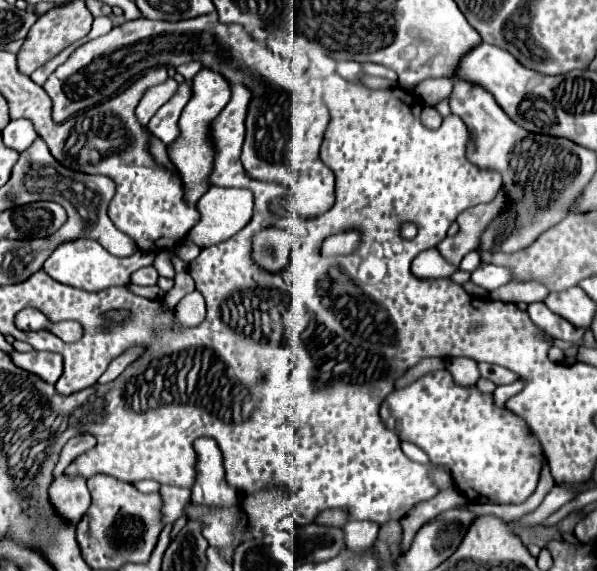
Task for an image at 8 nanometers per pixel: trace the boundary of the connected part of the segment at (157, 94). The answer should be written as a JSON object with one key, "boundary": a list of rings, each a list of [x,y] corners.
{"boundary":[[[170,77],[164,83],[160,83],[156,87],[150,87],[142,95],[142,99],[136,107],[136,119],[140,121],[140,125],[144,125],[144,127],[148,125],[148,121],[154,117],[154,113],[176,93],[176,87],[178,87],[178,83]]]}

